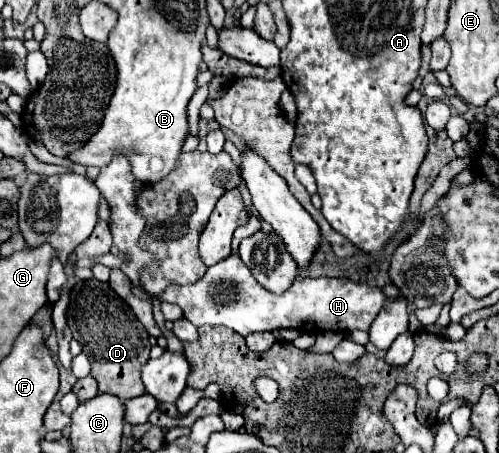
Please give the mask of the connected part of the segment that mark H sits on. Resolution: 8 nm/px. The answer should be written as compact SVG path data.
M231 255L217 265L209 267L207 273L195 285L169 285L161 295L161 301L175 303L183 309L183 315L195 325L225 325L247 337L255 331L273 331L281 327L299 329L305 323L305 331L337 331L347 333L353 329L369 331L375 315L385 303L385 295L377 287L355 283L345 277L321 277L309 279L299 277L285 293L275 295L263 289L239 255Z

